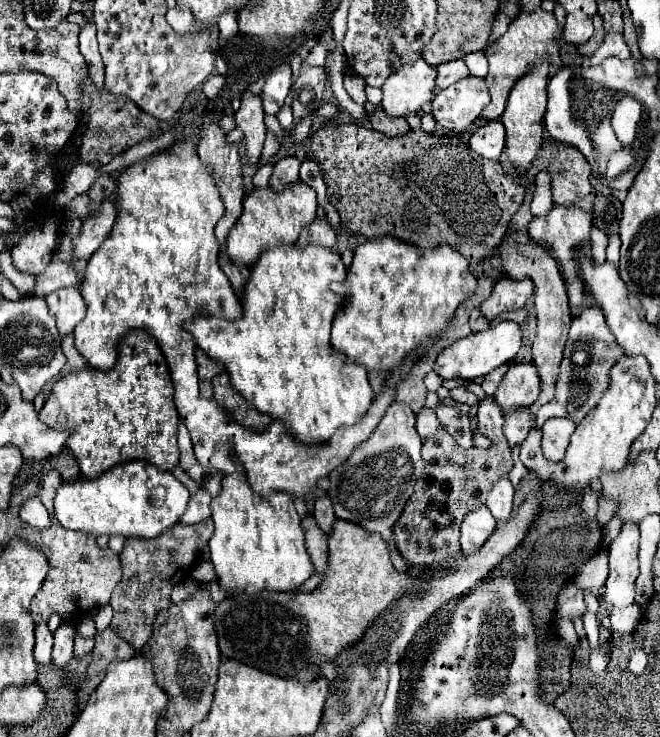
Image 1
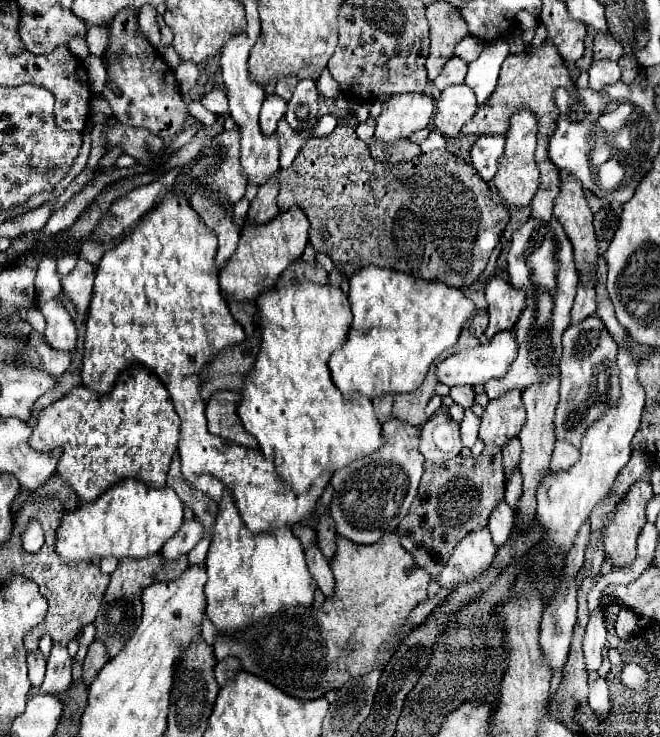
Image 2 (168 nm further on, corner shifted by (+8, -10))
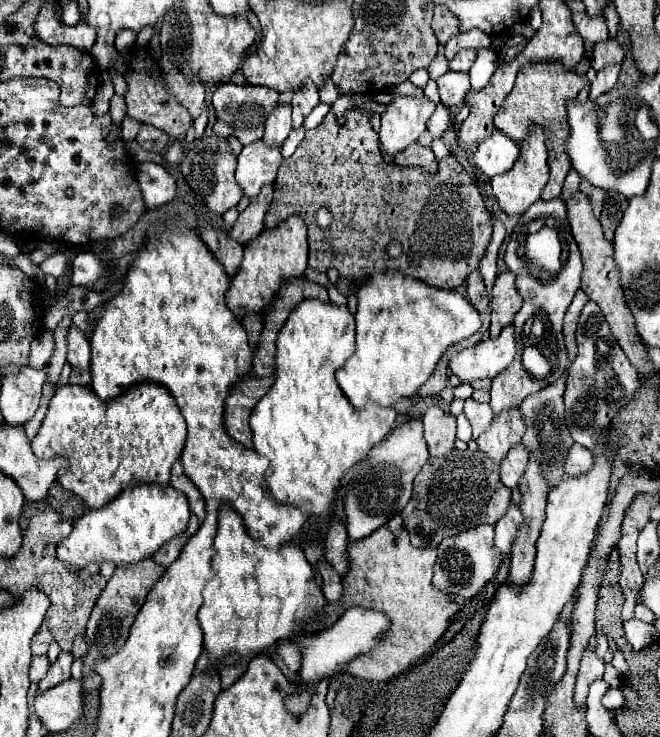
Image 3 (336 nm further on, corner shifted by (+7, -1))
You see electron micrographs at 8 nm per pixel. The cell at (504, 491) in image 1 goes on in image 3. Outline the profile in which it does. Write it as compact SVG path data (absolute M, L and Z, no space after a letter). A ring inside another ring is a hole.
M510 503L504 517L496 523L496 535L494 535L494 543L504 555L510 555L510 547L520 525L522 525L522 513L514 503Z

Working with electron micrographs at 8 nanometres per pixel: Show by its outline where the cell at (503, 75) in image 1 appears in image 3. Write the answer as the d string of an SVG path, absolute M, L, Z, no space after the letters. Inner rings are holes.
M540 61L540 63L526 63L516 77L514 89L504 99L500 111L494 117L494 127L506 133L515 143L520 144L528 135L530 125L538 125L544 129L546 137L546 149L548 149L548 167L550 167L550 181L546 183L542 191L542 199L550 201L554 197L560 197L564 179L568 175L570 159L566 159L566 153L562 151L562 143L566 135L570 133L570 127L566 123L566 101L576 97L582 87L588 85L588 79L584 75L578 75L576 71L570 71L562 67L562 63L556 61Z

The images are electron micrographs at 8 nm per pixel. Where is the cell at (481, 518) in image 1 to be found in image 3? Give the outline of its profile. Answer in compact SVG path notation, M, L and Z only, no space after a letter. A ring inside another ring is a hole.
M480 525L462 531L454 537L446 537L438 545L438 559L434 565L434 587L440 591L450 591L460 597L474 597L498 571L502 553L494 545L494 525Z

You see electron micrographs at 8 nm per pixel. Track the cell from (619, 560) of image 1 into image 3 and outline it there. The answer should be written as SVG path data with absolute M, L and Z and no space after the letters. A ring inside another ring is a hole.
M586 649L580 661L580 671L578 671L578 681L576 681L576 695L574 701L584 707L586 705L586 695L588 695L588 685L594 679L600 679L604 673L604 661L596 655L594 649Z

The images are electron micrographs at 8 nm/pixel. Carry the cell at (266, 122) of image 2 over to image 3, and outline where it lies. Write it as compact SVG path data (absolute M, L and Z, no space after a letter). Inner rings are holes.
M278 103L274 107L274 111L266 117L262 139L264 139L264 143L270 143L270 145L282 145L282 141L288 137L290 129L292 129L290 105Z

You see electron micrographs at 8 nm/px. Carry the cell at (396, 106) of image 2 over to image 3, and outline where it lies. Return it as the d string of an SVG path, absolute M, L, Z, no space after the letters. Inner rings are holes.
M398 95L382 113L382 127L378 131L380 143L388 155L396 155L414 143L426 129L426 121L432 117L436 105L424 97Z

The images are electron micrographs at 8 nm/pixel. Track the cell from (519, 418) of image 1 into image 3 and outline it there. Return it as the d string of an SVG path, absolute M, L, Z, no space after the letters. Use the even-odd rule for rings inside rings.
M518 443L516 447L510 449L510 453L506 455L506 459L500 465L500 481L508 489L514 489L526 469L526 463L528 463L528 449L524 443Z

